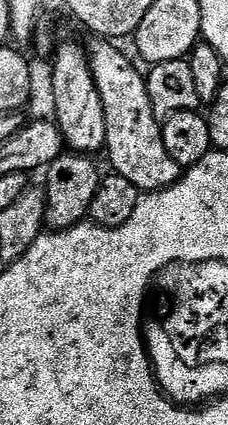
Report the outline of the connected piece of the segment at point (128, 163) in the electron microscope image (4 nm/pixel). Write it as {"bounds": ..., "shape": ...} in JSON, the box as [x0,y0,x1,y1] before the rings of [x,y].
{"bounds":[88,41,183,193],"shape":[[[97,41],[88,52],[95,85],[102,98],[103,113],[106,115],[106,141],[104,150],[109,151],[109,163],[116,174],[127,177],[142,193],[163,191],[176,183],[183,168],[171,161],[167,145],[163,145],[161,123],[151,109],[151,97],[147,93],[146,76],[133,68],[133,63],[120,51],[120,46],[109,41]]]}

